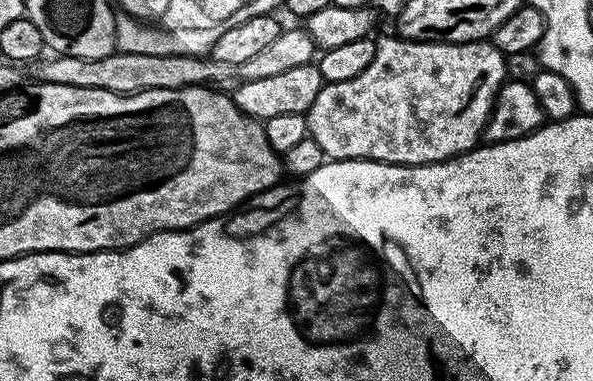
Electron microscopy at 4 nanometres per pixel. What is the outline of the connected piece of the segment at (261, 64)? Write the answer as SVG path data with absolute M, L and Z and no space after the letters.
M283 28L280 29L277 40L272 40L261 52L257 52L251 59L245 60L245 64L226 66L216 62L210 56L147 56L144 53L125 52L120 54L116 52L109 56L101 56L97 60L68 54L51 56L48 62L40 61L34 69L36 68L36 79L39 82L69 84L73 88L101 88L118 94L136 94L142 90L213 84L222 78L238 78L240 82L261 80L268 76L278 76L280 72L285 72L288 68L301 68L301 64L312 64L316 54L317 47L307 35L306 29L287 30L287 28Z

